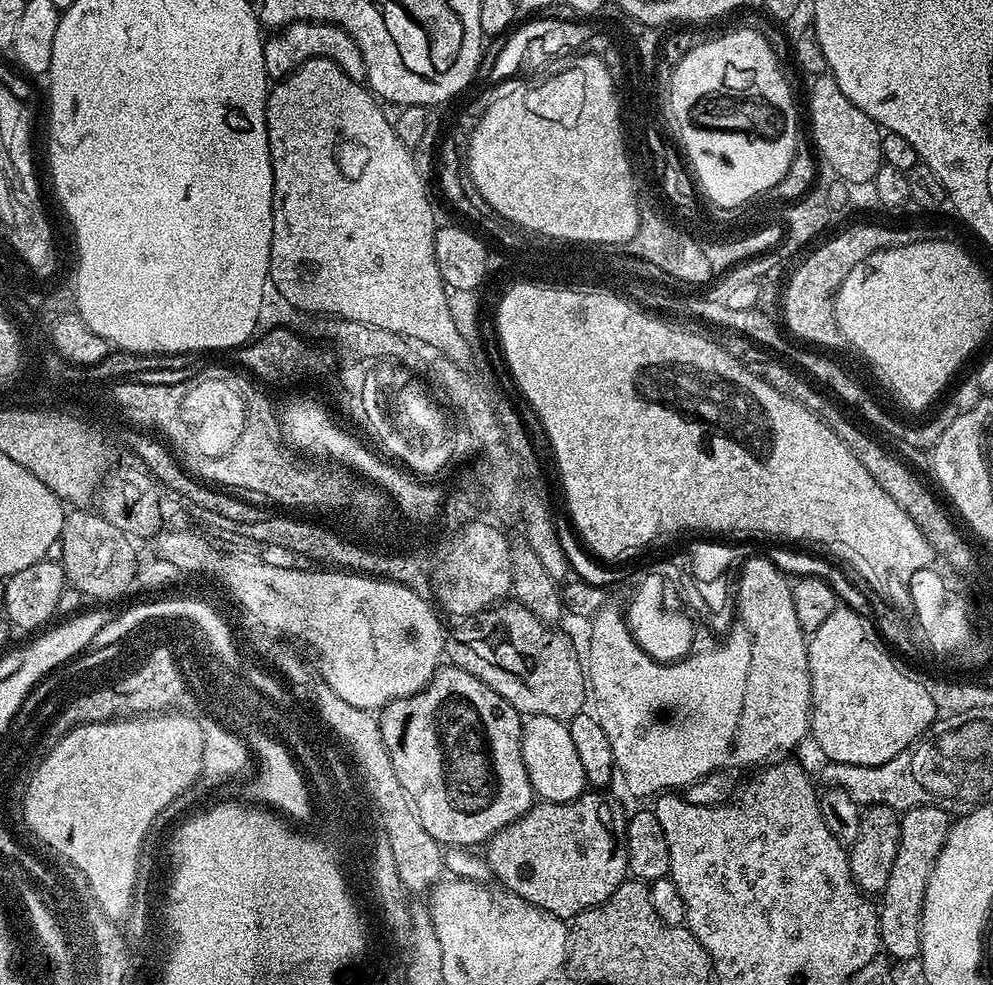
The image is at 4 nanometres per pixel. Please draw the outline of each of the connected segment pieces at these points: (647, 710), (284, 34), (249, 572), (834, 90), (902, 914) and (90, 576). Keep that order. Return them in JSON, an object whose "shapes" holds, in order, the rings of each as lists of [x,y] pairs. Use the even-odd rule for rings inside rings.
{"shapes":[[[[749,555],[739,565],[740,581],[736,584],[736,600],[734,599],[734,619],[727,629],[726,637],[717,648],[708,648],[705,652],[693,651],[687,664],[675,667],[671,663],[660,663],[652,660],[636,643],[628,628],[625,617],[616,608],[604,606],[590,620],[592,633],[588,636],[588,656],[586,652],[586,683],[590,689],[591,699],[596,699],[594,715],[606,730],[606,738],[610,738],[610,750],[614,750],[618,776],[624,779],[628,792],[632,796],[652,796],[665,790],[683,790],[695,780],[709,776],[712,772],[720,772],[724,768],[752,768],[764,766],[781,754],[788,754],[809,735],[812,723],[812,687],[810,686],[810,666],[808,665],[808,642],[806,634],[798,626],[798,617],[794,611],[794,598],[789,577],[780,572],[778,566],[767,555]]],[[[300,20],[296,24],[288,24],[284,28],[273,31],[264,42],[264,69],[269,81],[272,82],[284,79],[285,76],[290,75],[294,70],[298,70],[298,66],[302,66],[307,60],[313,60],[319,56],[334,61],[347,76],[353,76],[355,80],[363,81],[366,77],[364,59],[354,42],[354,38],[345,28],[339,28],[336,24],[326,24],[314,20]]],[[[193,534],[190,537],[186,537],[182,540],[184,553],[179,553],[179,555],[175,557],[175,560],[182,566],[186,566],[191,574],[196,570],[206,570],[209,574],[215,574],[216,577],[221,577],[223,591],[225,593],[229,592],[229,594],[232,595],[262,627],[269,628],[272,632],[281,632],[284,636],[297,636],[298,639],[305,640],[305,642],[320,655],[319,679],[327,684],[330,690],[334,690],[334,694],[338,694],[338,698],[350,702],[350,706],[358,706],[359,708],[366,708],[369,710],[382,710],[390,702],[394,702],[398,698],[406,698],[410,694],[418,694],[432,681],[433,674],[442,667],[442,661],[446,656],[446,628],[444,632],[444,624],[440,621],[441,613],[431,604],[432,609],[431,606],[427,604],[426,601],[428,600],[425,599],[423,595],[407,588],[404,584],[383,579],[379,576],[361,574],[357,571],[322,570],[326,572],[307,572],[302,566],[279,568],[272,564],[264,567],[264,564],[251,563],[250,558],[244,556],[231,557],[230,554],[222,554],[218,550],[212,550],[211,544],[211,539],[206,538],[203,540],[200,534]]],[[[831,74],[817,76],[811,83],[808,112],[812,115],[812,136],[816,139],[814,148],[819,159],[824,159],[841,176],[837,176],[841,181],[849,185],[867,185],[878,174],[884,159],[880,145],[880,125],[875,124],[865,112],[858,110],[858,106],[854,106],[846,94],[842,94],[838,82]]],[[[934,806],[910,808],[900,818],[900,845],[890,866],[884,891],[878,896],[880,947],[893,961],[915,961],[920,954],[920,915],[930,870],[942,850],[950,827],[949,813]]],[[[72,510],[64,517],[58,541],[58,559],[64,568],[64,579],[81,597],[98,602],[114,602],[131,589],[131,580],[138,576],[138,552],[132,549],[133,541],[118,527],[112,526],[95,511]]]]}

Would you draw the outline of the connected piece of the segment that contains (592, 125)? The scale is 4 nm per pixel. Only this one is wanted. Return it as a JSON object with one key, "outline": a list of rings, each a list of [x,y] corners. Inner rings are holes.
{"outline":[[[583,54],[573,62],[569,68],[561,70],[557,76],[536,84],[533,88],[522,88],[516,86],[510,90],[510,94],[504,95],[494,105],[491,105],[486,114],[477,122],[477,128],[469,135],[466,143],[466,176],[472,179],[475,195],[481,198],[488,197],[492,204],[510,216],[513,220],[519,220],[531,228],[539,228],[544,232],[551,232],[555,236],[580,237],[584,240],[592,240],[596,246],[603,244],[627,245],[634,238],[638,230],[640,205],[638,193],[629,184],[628,166],[625,164],[623,152],[621,152],[620,135],[617,131],[616,107],[622,103],[621,97],[616,96],[617,81],[613,80],[610,70],[597,56]]]}

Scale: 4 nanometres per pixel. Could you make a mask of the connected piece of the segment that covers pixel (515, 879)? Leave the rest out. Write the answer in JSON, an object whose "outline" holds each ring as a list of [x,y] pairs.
{"outline":[[[586,790],[578,798],[574,798],[565,804],[550,804],[547,802],[533,803],[532,809],[526,814],[522,814],[522,818],[510,822],[510,826],[498,830],[487,840],[486,849],[488,848],[488,852],[486,851],[486,859],[493,877],[495,877],[497,881],[500,879],[501,882],[505,884],[501,885],[518,898],[522,898],[526,902],[530,902],[534,906],[538,906],[542,910],[554,914],[557,918],[565,922],[571,921],[579,912],[585,912],[587,908],[593,908],[602,902],[606,902],[606,898],[610,898],[610,894],[614,894],[614,890],[618,890],[620,883],[629,875],[628,851],[626,850],[628,816],[626,812],[620,809],[618,801],[611,800],[610,797],[604,795],[608,794],[597,794],[595,791]]]}

